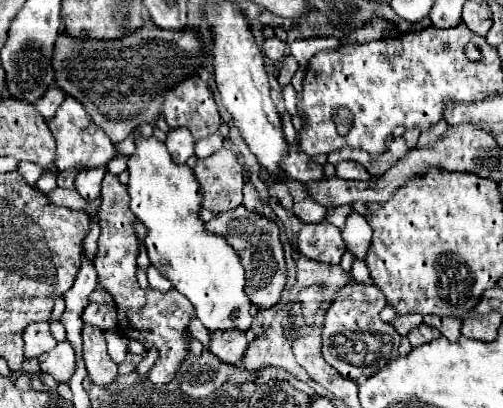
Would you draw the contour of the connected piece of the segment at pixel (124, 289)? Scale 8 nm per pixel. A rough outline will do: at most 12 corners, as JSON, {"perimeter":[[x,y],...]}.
{"perimeter":[[105,173],[97,209],[99,285],[119,329],[157,347],[157,385],[189,355],[189,303],[137,285],[141,241],[127,185]]}

